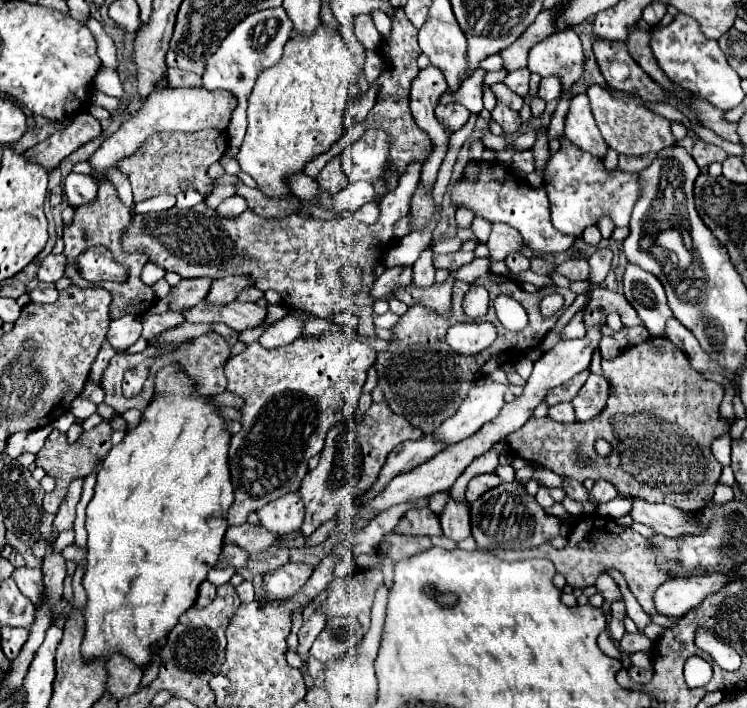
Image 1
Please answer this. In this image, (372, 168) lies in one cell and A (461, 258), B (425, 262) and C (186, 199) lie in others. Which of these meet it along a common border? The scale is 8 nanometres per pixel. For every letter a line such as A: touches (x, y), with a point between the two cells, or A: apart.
A: apart
B: apart
C: apart

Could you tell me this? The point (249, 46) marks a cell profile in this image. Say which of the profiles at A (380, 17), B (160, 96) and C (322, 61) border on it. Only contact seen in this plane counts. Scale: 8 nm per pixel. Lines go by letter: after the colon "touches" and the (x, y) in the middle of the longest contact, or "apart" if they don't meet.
A: apart
B: touches (232, 94)
C: touches (254, 87)

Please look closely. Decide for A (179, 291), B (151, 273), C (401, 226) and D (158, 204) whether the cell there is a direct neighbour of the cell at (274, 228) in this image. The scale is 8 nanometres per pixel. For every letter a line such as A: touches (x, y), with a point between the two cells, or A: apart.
A: touches (199, 277)
B: touches (158, 265)
C: touches (397, 221)
D: touches (155, 212)

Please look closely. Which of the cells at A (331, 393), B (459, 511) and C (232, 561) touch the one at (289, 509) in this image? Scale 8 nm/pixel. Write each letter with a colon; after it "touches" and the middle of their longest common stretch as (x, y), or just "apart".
A: touches (277, 497)
B: apart
C: apart

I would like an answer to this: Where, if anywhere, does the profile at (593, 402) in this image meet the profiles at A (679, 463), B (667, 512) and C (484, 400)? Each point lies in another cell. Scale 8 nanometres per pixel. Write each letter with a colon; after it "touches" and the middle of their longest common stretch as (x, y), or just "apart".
A: touches (603, 408)
B: apart
C: apart

